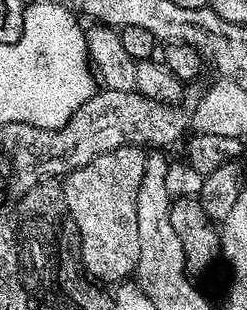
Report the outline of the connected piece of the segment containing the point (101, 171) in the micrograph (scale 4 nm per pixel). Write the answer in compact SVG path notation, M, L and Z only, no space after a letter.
M139 146L116 148L112 152L102 153L82 168L74 169L62 179L66 205L80 234L80 262L83 270L93 280L104 285L116 285L127 280L138 265L137 198L143 179L145 156Z

